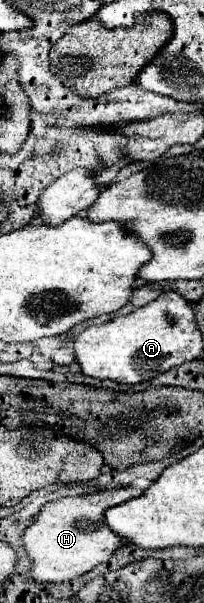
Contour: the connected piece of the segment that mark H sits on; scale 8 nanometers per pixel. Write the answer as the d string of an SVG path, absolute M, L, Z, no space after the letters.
M116 487L116 489L102 489L88 495L64 497L44 505L36 521L24 531L24 549L32 559L32 577L42 583L64 583L76 577L82 577L90 569L100 563L106 563L110 555L122 545L122 537L110 531L104 519L104 511L116 507L124 501L140 497L144 489L138 487Z

